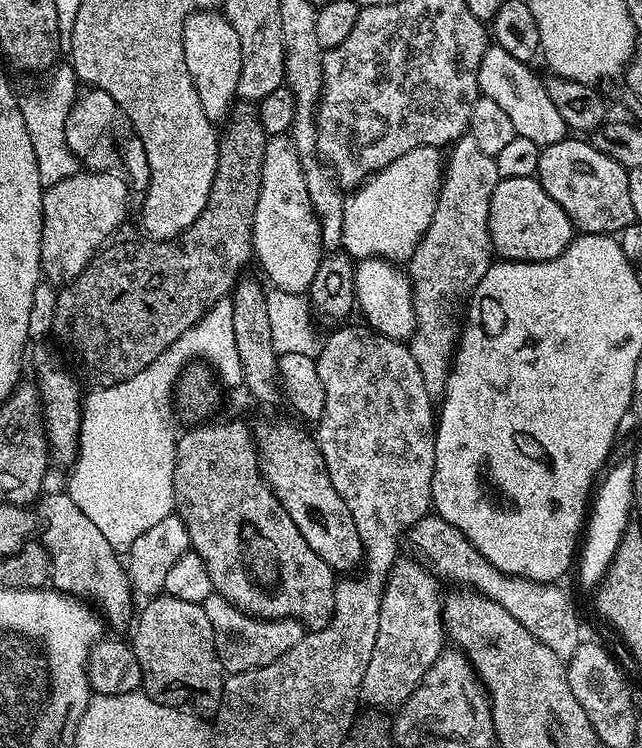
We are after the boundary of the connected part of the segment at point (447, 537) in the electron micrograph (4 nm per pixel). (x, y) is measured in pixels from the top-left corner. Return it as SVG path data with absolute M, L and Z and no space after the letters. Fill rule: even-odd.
M435 514L422 517L413 528L409 528L406 540L409 540L421 552L419 555L423 563L435 572L437 577L445 581L446 579L453 580L456 583L453 585L471 588L481 592L486 598L498 602L502 610L518 618L518 622L522 622L522 626L526 626L526 630L530 630L530 634L534 634L538 642L544 642L546 646L550 646L554 654L567 658L574 654L574 650L578 650L582 642L580 620L576 617L576 608L572 605L571 598L560 589L559 583L543 584L506 575L502 570L490 566L490 562L486 562L486 558L478 554L470 538L462 534L462 530L450 526L446 518Z

